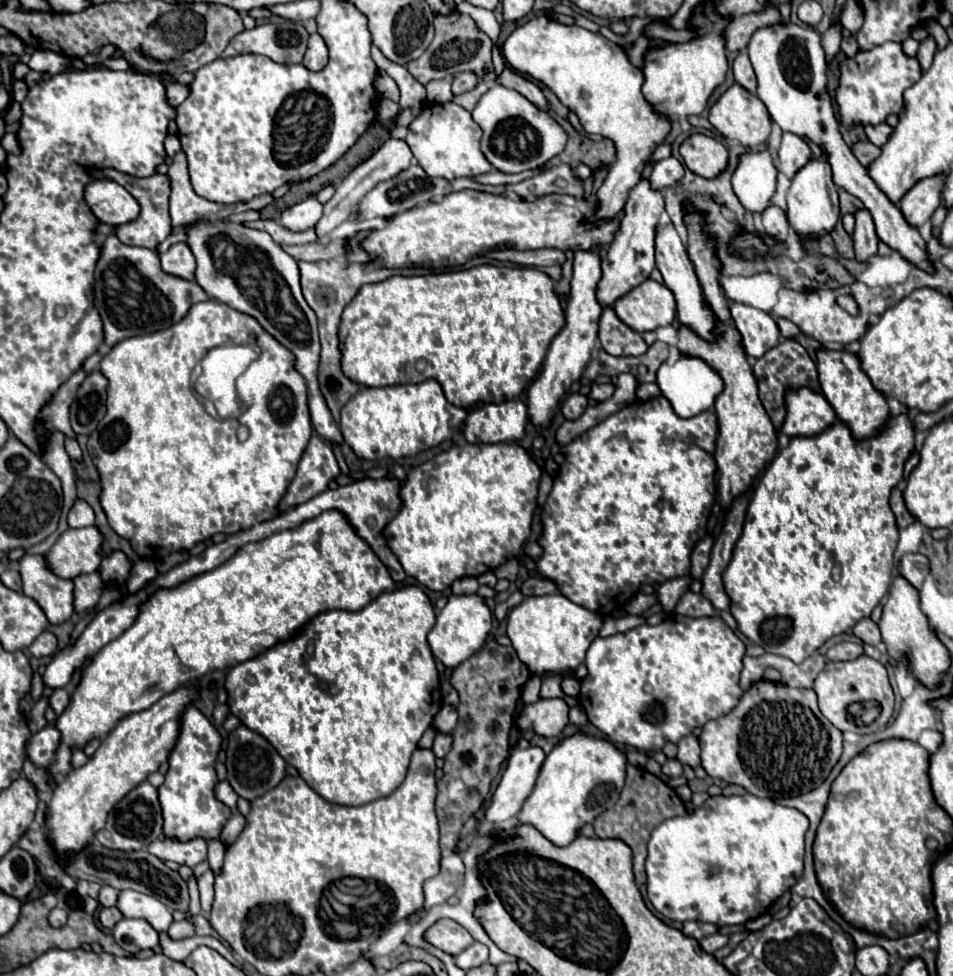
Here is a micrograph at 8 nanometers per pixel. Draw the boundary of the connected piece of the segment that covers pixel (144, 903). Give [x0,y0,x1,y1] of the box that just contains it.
[117,889,173,931]

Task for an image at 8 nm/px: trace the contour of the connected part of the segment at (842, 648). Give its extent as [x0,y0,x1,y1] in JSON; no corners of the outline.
[825,641,863,661]

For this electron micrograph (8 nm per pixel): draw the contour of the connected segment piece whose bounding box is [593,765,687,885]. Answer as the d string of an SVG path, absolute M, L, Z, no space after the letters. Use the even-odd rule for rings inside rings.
M627 765L627 779L625 779L625 787L619 795L619 801L615 803L615 807L607 809L603 815L599 815L593 821L593 829L595 829L595 835L599 839L619 839L631 847L635 881L637 881L637 885L645 885L645 881L647 881L645 859L647 859L647 841L649 841L651 831L661 821L665 821L669 817L685 815L685 813L687 813L685 805L679 799L679 795L675 793L675 789L665 785L659 777L649 773L647 769Z

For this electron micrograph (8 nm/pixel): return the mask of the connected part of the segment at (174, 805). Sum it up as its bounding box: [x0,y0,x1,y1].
[157,707,233,839]

